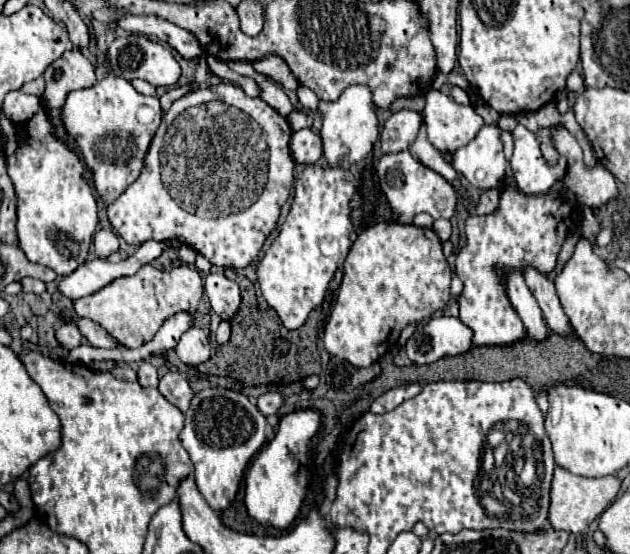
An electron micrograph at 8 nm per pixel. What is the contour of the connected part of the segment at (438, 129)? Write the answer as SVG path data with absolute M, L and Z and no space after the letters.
M440 90L426 94L424 118L430 144L442 152L456 152L466 146L484 126L472 106L462 106Z

